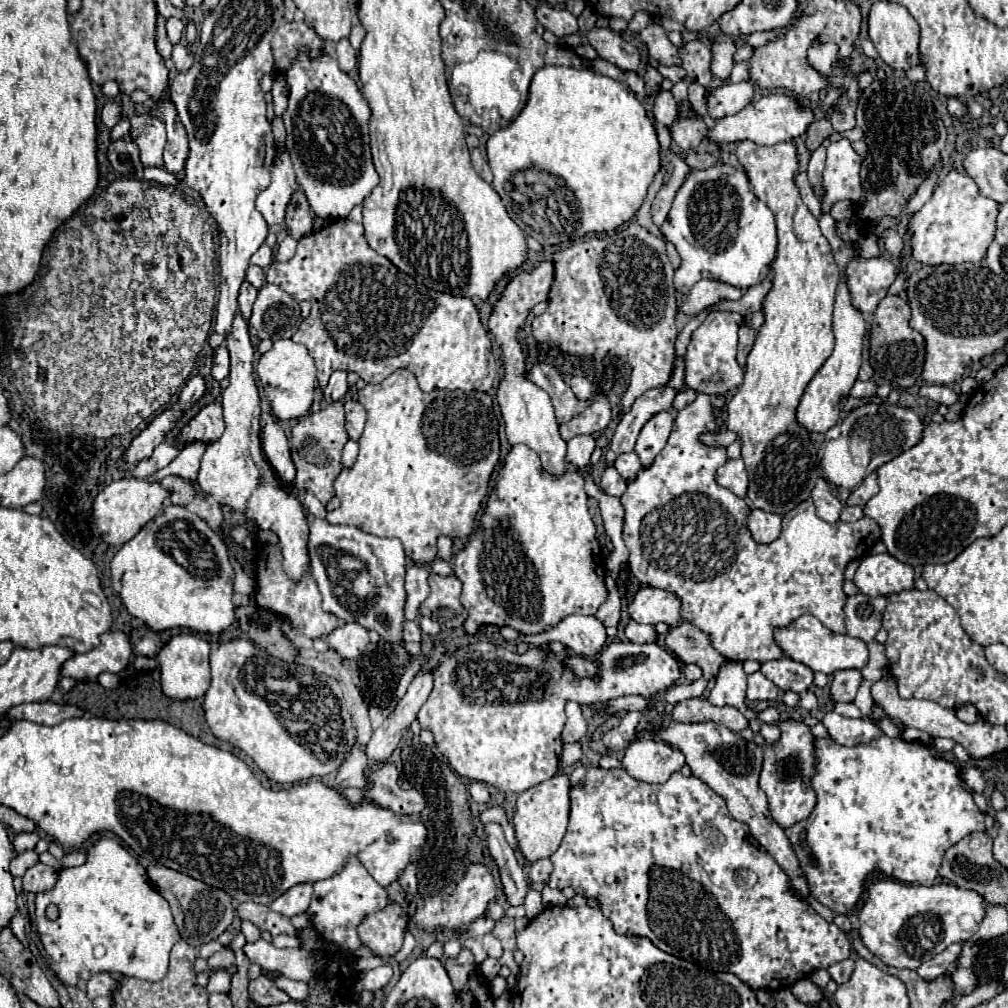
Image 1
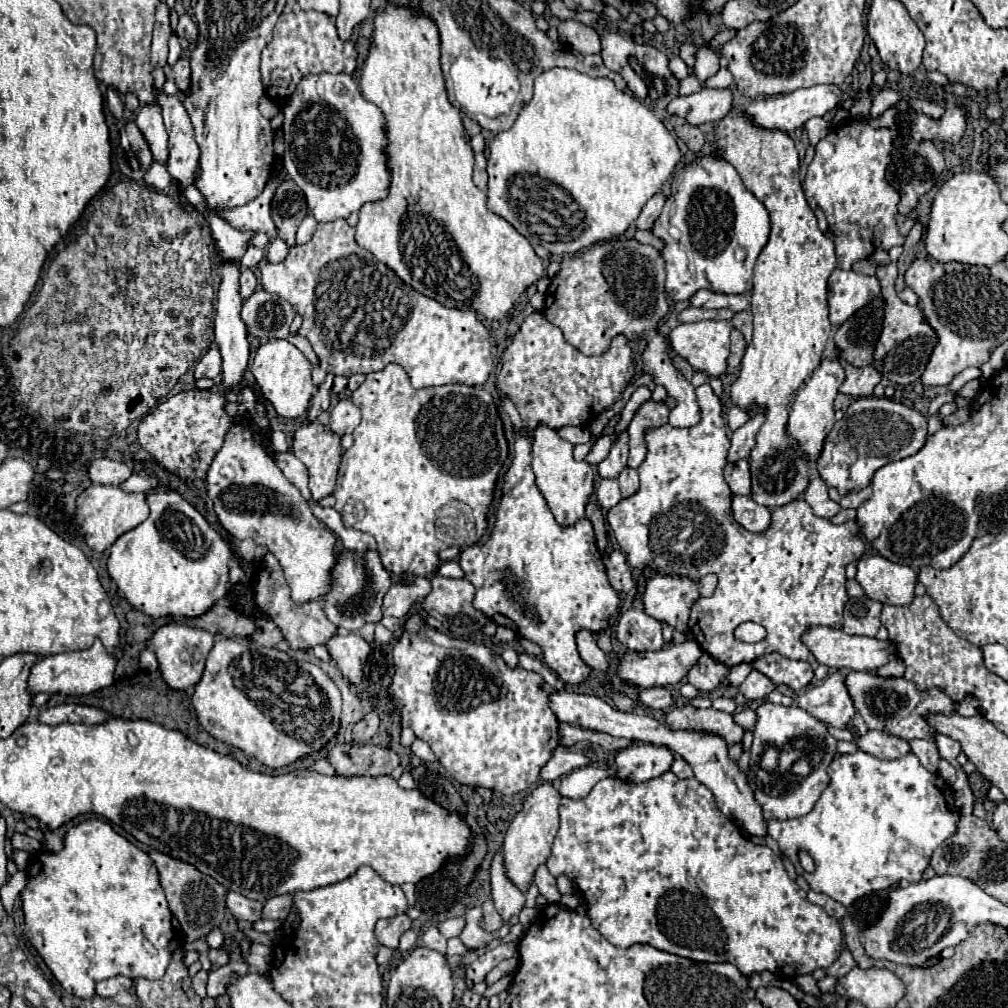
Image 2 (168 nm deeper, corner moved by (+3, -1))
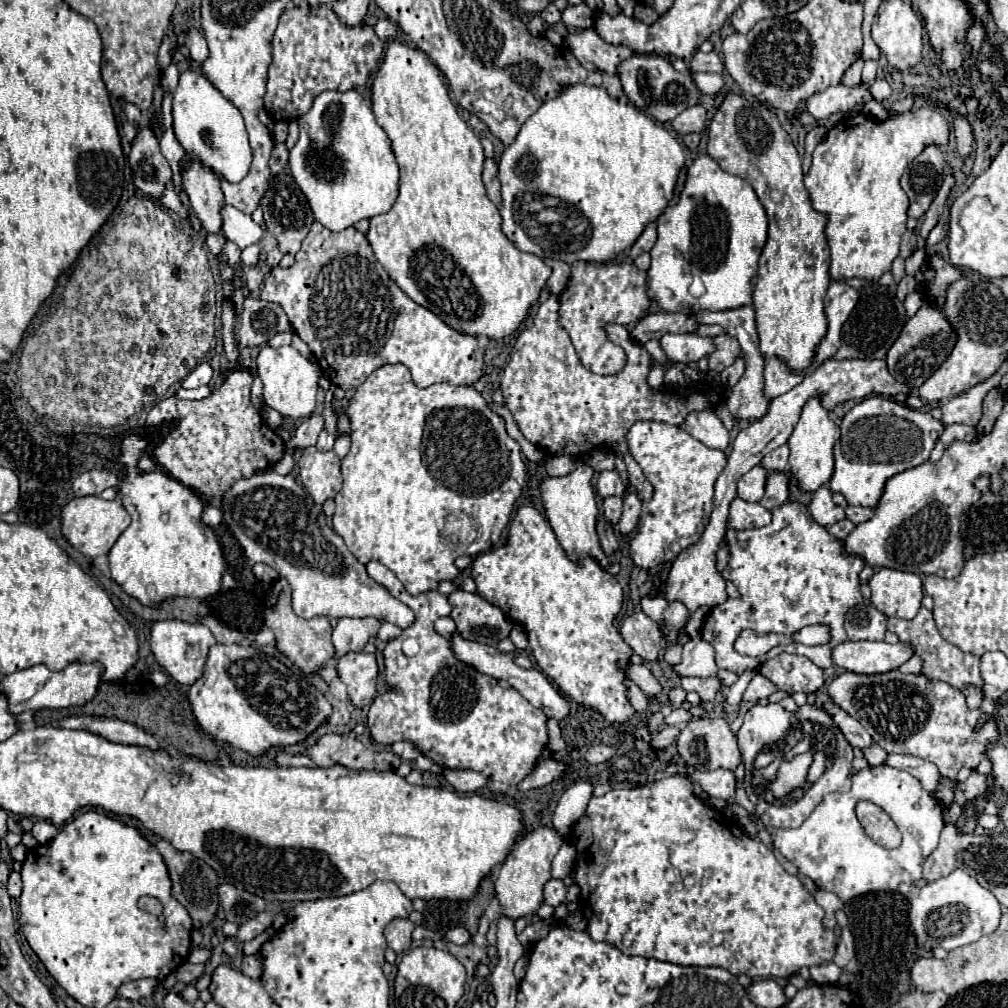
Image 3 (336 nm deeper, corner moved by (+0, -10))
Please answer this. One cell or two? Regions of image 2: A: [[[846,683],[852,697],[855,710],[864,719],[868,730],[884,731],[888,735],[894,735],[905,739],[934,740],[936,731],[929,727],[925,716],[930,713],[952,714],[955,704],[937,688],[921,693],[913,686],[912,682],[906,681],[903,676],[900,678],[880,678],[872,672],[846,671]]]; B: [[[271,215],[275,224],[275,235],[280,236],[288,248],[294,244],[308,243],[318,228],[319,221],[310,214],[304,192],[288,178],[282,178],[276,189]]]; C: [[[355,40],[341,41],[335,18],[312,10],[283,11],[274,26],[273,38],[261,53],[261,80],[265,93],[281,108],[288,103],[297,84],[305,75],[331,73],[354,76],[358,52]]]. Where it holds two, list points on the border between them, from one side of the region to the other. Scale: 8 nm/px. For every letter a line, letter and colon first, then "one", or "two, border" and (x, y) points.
A: one
B: two, border (309, 214), (297, 226), (296, 243)
C: one

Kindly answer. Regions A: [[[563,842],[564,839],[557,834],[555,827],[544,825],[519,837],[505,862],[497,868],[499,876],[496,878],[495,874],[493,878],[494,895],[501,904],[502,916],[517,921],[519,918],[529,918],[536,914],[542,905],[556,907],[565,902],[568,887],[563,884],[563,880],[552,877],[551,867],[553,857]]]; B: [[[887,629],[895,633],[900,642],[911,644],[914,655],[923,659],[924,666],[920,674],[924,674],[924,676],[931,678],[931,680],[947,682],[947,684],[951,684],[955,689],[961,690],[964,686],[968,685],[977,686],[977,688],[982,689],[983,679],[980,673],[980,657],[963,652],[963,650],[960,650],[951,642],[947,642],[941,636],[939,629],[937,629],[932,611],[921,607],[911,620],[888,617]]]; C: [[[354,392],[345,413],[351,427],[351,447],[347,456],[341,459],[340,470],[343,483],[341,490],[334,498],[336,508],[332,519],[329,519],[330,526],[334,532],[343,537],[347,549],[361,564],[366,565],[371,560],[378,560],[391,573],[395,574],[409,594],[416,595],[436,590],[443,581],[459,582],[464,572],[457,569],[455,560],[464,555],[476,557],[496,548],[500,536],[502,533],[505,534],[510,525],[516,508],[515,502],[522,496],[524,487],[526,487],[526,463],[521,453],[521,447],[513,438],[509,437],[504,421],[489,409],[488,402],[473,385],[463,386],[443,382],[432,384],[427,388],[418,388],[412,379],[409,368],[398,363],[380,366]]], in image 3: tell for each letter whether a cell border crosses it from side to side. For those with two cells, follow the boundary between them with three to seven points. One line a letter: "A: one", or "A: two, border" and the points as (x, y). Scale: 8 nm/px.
A: two, border (551, 876), (543, 887), (544, 904)
B: one
C: one

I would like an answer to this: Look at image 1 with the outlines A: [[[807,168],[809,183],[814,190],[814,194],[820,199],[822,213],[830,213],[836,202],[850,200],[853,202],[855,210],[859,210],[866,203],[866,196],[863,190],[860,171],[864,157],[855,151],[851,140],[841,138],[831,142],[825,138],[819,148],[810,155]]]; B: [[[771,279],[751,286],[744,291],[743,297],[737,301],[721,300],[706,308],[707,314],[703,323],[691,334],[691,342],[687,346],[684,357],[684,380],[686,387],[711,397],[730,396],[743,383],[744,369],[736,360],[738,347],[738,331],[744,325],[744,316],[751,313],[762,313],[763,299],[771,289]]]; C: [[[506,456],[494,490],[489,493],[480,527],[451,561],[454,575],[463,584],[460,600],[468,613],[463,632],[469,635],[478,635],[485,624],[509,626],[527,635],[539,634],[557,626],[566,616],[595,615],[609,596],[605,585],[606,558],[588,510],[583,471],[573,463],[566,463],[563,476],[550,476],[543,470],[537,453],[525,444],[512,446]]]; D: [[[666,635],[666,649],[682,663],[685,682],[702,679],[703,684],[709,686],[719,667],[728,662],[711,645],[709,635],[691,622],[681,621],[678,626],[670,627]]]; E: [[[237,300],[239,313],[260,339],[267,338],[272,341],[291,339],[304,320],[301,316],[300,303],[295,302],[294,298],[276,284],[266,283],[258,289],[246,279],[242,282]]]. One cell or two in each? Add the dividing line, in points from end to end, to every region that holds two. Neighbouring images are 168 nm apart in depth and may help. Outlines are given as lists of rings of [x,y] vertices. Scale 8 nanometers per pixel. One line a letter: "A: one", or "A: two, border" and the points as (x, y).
A: two, border (831, 142), (825, 149), (824, 165), (821, 172), (823, 193), (820, 198)
B: two, border (710, 313), (716, 310), (725, 310), (735, 311), (743, 316)
C: one
D: two, border (683, 665), (685, 663), (695, 663), (702, 671), (702, 678)
E: two, border (258, 289), (251, 306), (248, 321)

